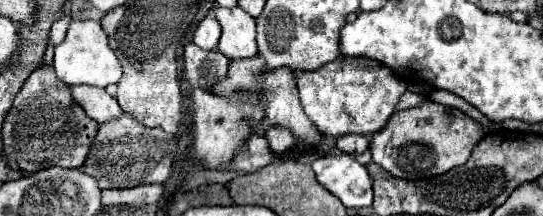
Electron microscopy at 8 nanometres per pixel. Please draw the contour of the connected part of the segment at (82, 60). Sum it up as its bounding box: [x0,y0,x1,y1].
[54,20,122,88]

